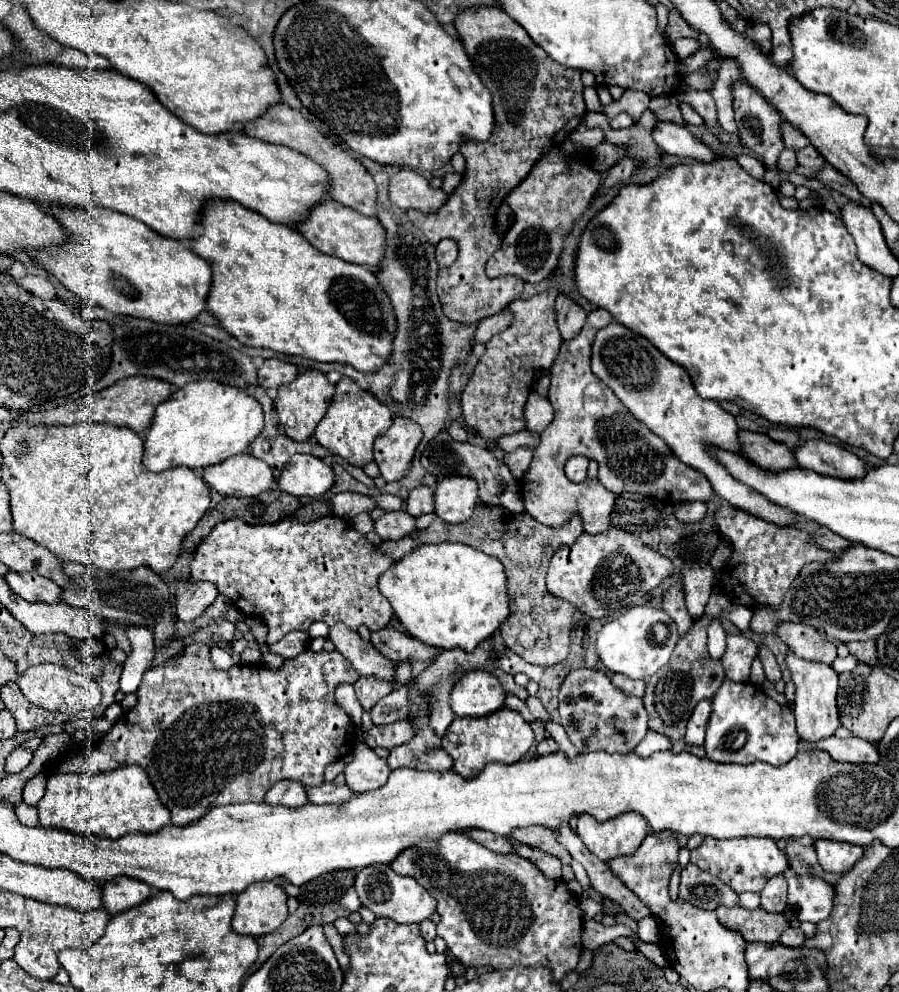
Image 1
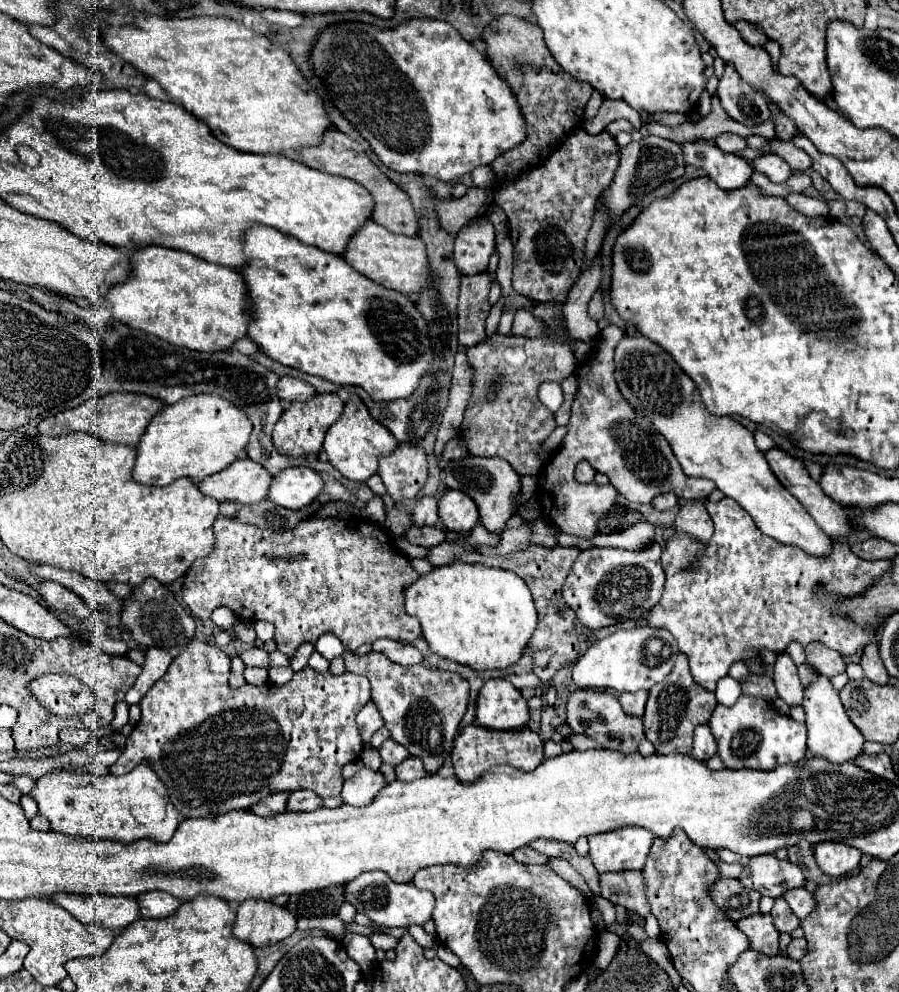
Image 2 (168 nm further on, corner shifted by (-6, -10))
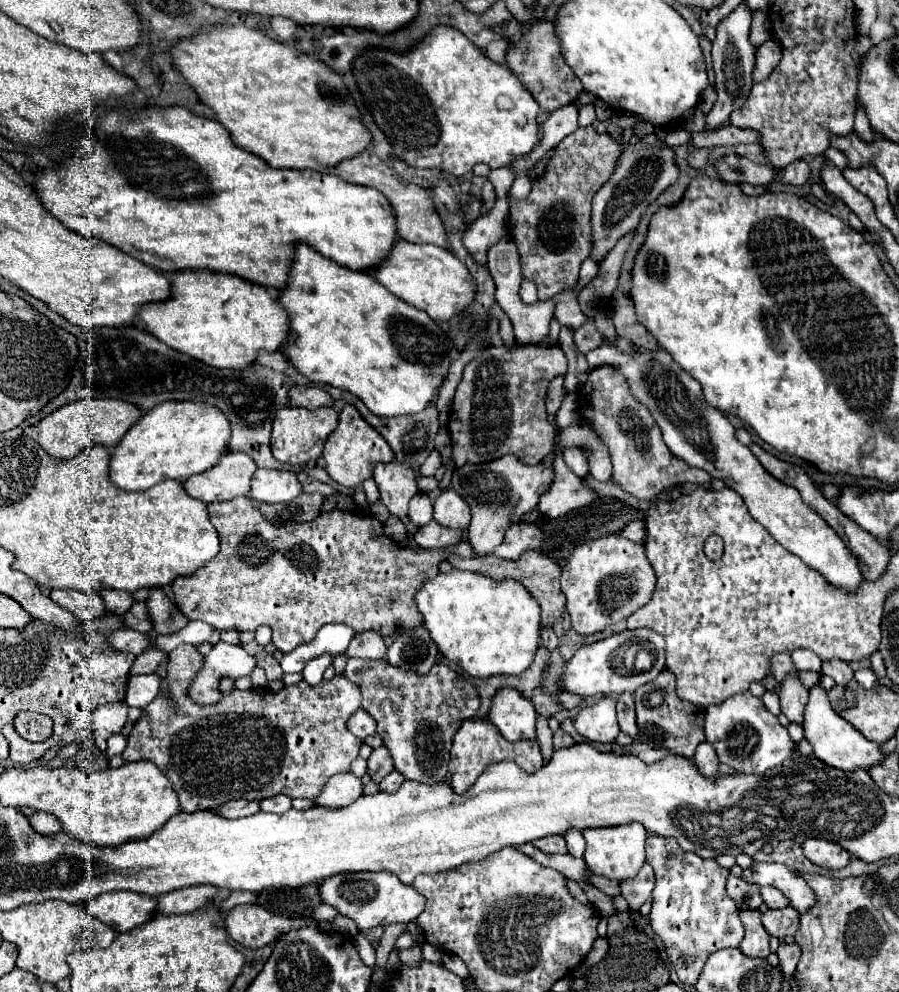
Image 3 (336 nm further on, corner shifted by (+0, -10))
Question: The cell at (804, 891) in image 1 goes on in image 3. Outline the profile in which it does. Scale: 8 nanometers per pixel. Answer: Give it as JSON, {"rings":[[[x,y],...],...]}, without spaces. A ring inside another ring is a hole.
{"rings":[[[763,886],[761,896],[769,908],[787,908],[789,906],[789,900],[783,898],[783,894],[773,886]]]}

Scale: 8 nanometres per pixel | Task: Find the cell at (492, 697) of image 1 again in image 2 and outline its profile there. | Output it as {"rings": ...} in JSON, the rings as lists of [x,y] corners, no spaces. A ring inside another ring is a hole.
{"rings":[[[503,678],[483,684],[475,704],[475,720],[479,726],[495,730],[519,730],[529,720],[529,708],[521,692]]]}

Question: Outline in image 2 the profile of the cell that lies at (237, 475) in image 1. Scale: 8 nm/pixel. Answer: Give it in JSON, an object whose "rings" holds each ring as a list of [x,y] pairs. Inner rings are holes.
{"rings":[[[243,458],[233,462],[227,470],[207,476],[199,482],[199,490],[217,502],[257,504],[267,498],[271,474],[257,462]]]}

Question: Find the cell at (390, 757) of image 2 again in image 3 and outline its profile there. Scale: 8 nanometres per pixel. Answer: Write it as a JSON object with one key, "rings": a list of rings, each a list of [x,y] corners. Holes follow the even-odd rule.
{"rings":[[[375,748],[371,758],[367,760],[369,768],[367,774],[371,776],[373,782],[381,782],[381,778],[385,778],[389,772],[393,772],[393,760],[389,758],[389,752],[385,748]]]}

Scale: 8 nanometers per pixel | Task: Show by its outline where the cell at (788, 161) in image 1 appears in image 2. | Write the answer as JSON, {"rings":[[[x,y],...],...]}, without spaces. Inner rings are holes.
{"rings":[[[763,154],[753,164],[755,164],[757,172],[765,174],[775,184],[783,184],[793,174],[791,168],[787,166],[787,162],[783,158],[779,158],[777,154]]]}

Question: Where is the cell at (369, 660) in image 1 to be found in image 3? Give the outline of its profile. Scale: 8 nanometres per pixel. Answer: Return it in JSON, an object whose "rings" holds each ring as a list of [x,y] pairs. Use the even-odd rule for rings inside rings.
{"rings":[[[349,658],[345,678],[361,688],[363,708],[375,718],[377,734],[389,750],[395,770],[421,784],[445,782],[453,736],[461,722],[479,710],[477,688],[445,664],[435,664],[425,676],[397,670],[385,660],[373,660],[373,666],[367,668],[369,664],[369,660]]]}

